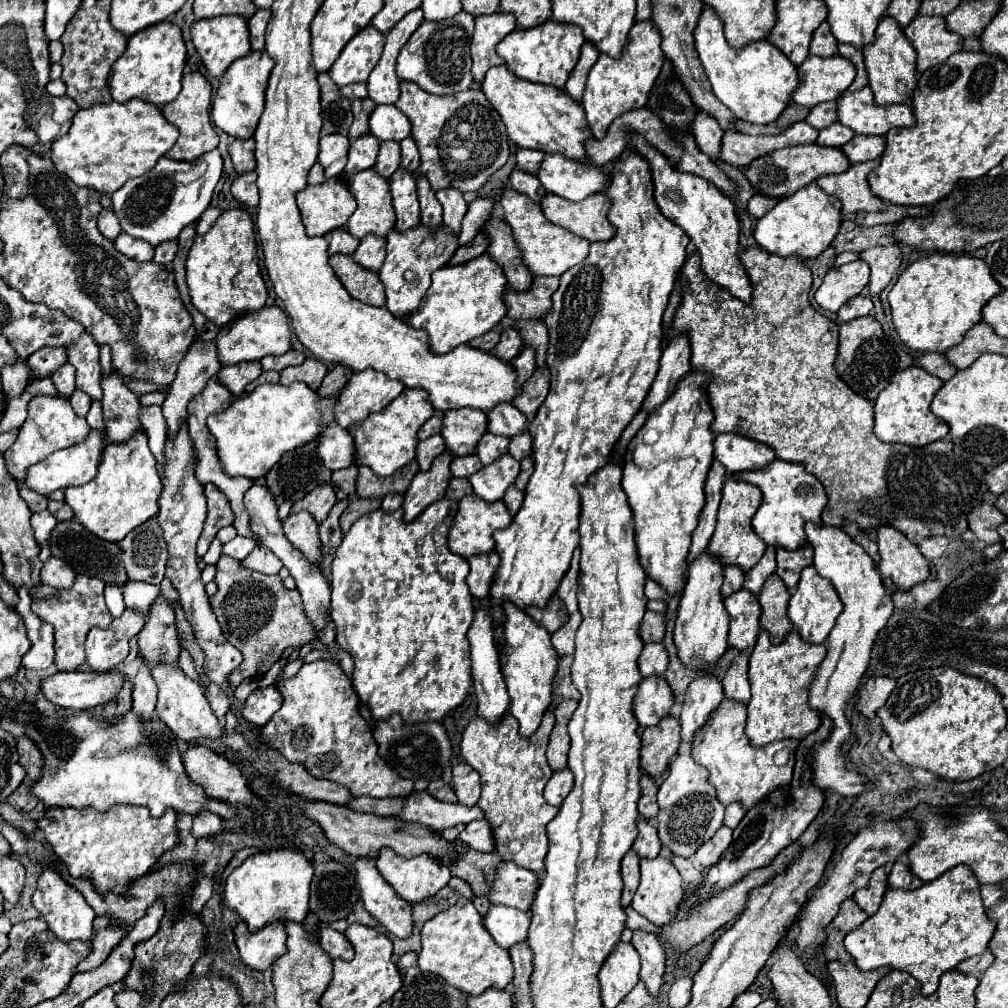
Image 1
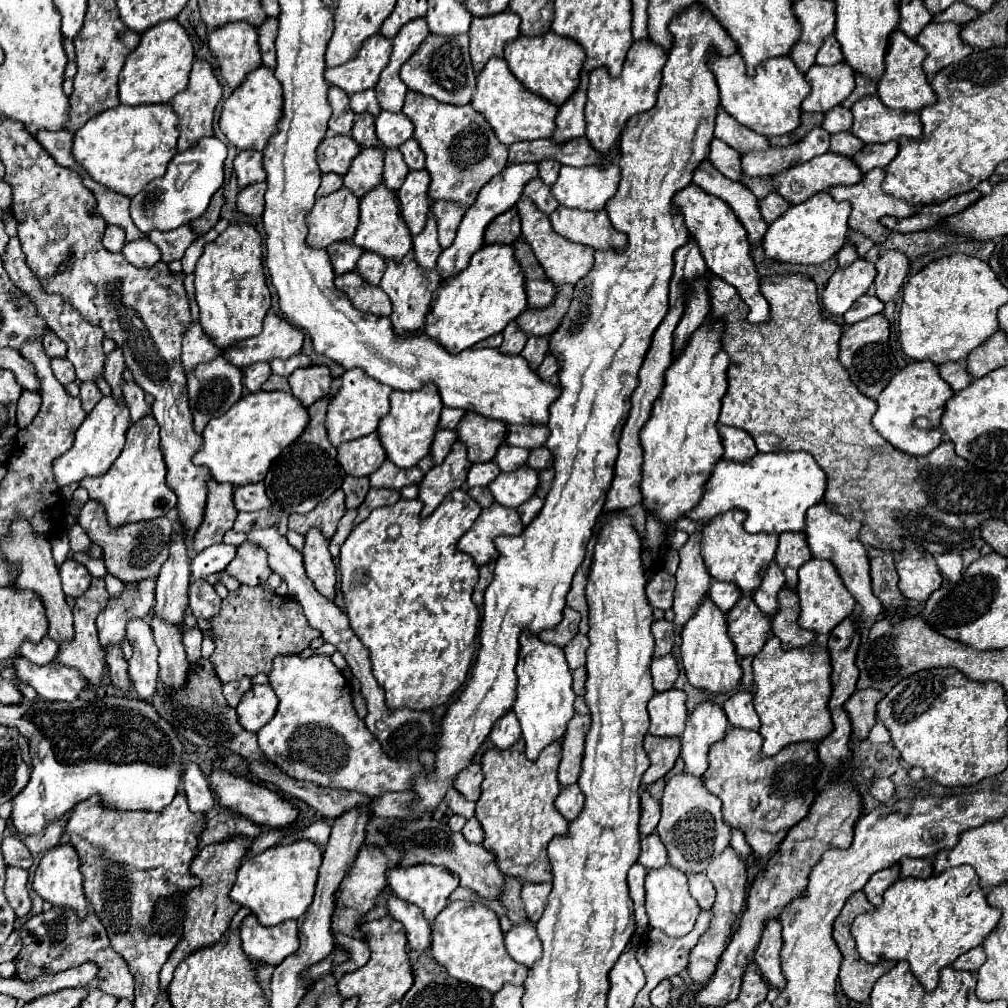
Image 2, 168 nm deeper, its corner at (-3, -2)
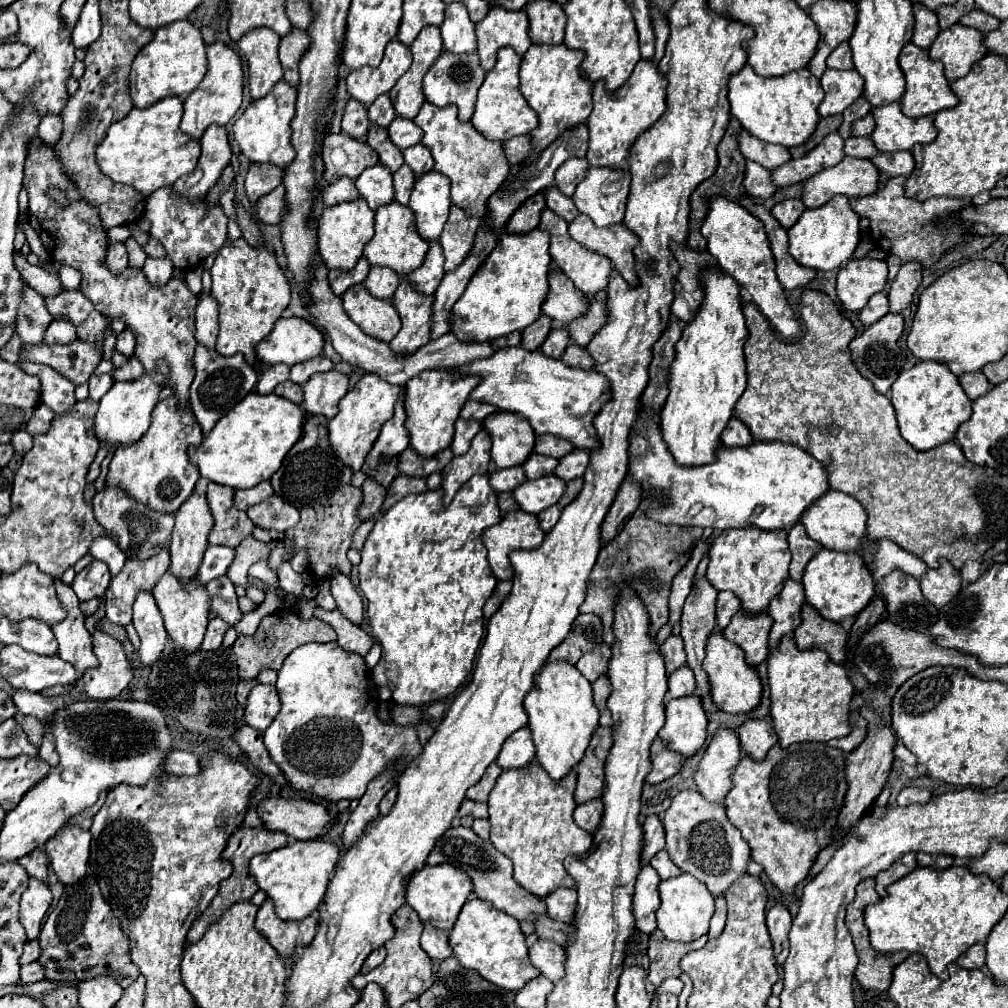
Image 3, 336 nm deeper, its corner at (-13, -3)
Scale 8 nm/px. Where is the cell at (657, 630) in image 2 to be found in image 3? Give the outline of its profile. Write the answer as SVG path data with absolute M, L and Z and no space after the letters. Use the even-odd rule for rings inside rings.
M670 635L662 645L660 651L664 655L664 663L666 663L666 671L672 673L678 667L686 665L686 653L684 653L684 645L682 645L682 637L680 635Z

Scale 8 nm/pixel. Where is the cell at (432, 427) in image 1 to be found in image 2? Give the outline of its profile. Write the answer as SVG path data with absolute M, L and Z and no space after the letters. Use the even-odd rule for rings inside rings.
M444 408L442 410L442 416L440 416L440 424L438 428L448 428L448 430L454 430L458 426L458 422L462 420L466 412L460 410L460 408Z

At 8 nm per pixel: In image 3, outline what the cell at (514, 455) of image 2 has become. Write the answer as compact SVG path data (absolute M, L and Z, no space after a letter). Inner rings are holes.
M532 453L528 457L528 461L524 461L522 469L524 469L524 473L526 473L528 479L538 479L538 477L544 477L544 475L554 473L554 467L556 465L558 465L558 461L554 457Z

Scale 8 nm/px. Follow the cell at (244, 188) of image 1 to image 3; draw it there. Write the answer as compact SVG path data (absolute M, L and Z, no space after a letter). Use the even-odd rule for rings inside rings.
M278 185L274 191L266 193L256 201L256 215L262 223L278 225L284 211L284 185Z

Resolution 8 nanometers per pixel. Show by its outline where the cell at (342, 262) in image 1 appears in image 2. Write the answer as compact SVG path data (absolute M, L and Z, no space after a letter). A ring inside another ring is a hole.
M348 272L346 276L336 276L334 280L336 288L342 290L352 306L360 312L374 314L374 316L390 316L392 312L392 302L386 296L386 292L378 286L368 286L358 272Z

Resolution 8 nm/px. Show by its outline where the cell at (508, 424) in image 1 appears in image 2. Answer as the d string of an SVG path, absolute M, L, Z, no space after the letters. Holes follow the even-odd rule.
M510 424L506 442L510 446L520 446L520 448L526 448L526 450L534 450L534 448L542 448L546 444L548 436L550 436L550 430L546 426Z

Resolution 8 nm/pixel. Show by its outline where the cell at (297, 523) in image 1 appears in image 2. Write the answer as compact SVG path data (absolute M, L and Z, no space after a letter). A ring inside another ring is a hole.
M312 528L306 534L306 546L302 550L302 556L304 556L306 576L314 582L314 588L328 600L334 600L336 564L328 552L328 540L316 528Z

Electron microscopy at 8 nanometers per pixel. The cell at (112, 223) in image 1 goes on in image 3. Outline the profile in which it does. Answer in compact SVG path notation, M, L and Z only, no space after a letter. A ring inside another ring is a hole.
M114 241L108 245L108 255L106 255L106 265L112 273L120 273L128 265L128 251L124 241Z

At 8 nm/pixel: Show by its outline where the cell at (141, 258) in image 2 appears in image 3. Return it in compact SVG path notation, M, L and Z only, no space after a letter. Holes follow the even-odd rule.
M148 257L144 267L142 267L144 275L148 277L148 281L156 287L168 283L168 279L172 277L172 271L174 271L174 265L172 261L168 261L168 257L158 257L158 259L152 259Z

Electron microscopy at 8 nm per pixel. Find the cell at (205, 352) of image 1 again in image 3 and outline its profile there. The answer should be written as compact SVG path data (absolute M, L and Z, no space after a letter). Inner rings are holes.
M206 295L198 301L196 307L196 341L206 349L216 347L218 335L218 303Z

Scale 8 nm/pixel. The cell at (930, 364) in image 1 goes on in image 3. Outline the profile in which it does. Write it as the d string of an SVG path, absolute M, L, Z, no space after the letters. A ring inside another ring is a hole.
M978 371L978 373L964 373L964 375L958 377L958 381L960 381L962 389L966 391L966 395L970 399L978 399L980 395L984 395L990 389L990 383L988 383L988 379L984 377L982 371Z

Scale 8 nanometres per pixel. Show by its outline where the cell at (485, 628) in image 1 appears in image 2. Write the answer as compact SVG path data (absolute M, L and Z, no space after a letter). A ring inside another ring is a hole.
M514 712L504 714L490 732L490 742L496 750L508 750L512 744L520 738L520 724L514 716Z

